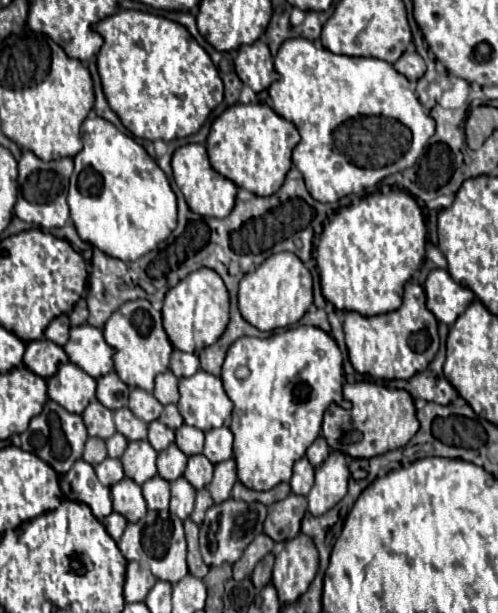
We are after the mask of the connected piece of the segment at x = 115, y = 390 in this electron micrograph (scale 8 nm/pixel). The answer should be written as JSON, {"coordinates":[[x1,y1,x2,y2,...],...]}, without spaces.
{"coordinates":[[115,372,105,374,103,378,97,380,97,400,105,408,119,410,127,406,127,396,129,396,129,388,125,382,121,382,121,378]]}

